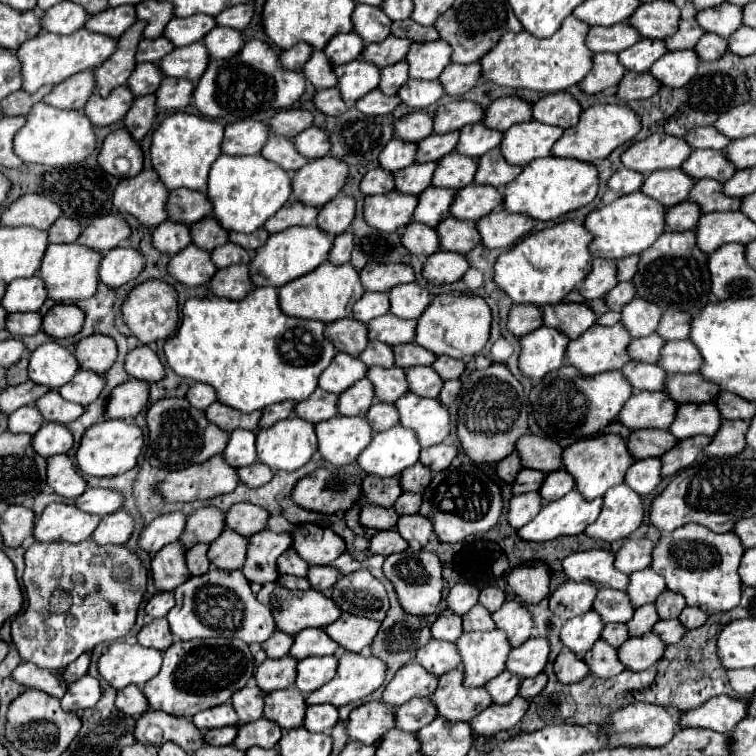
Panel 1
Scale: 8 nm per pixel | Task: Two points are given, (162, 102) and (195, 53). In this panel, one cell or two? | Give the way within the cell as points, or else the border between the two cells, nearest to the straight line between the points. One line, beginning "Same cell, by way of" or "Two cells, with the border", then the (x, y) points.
Two cells, with the border (166, 76), (190, 79), (195, 85)

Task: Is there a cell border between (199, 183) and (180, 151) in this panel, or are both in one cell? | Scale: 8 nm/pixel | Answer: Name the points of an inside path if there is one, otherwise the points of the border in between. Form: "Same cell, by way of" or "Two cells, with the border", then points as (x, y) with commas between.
Same cell, by way of (198, 182)

